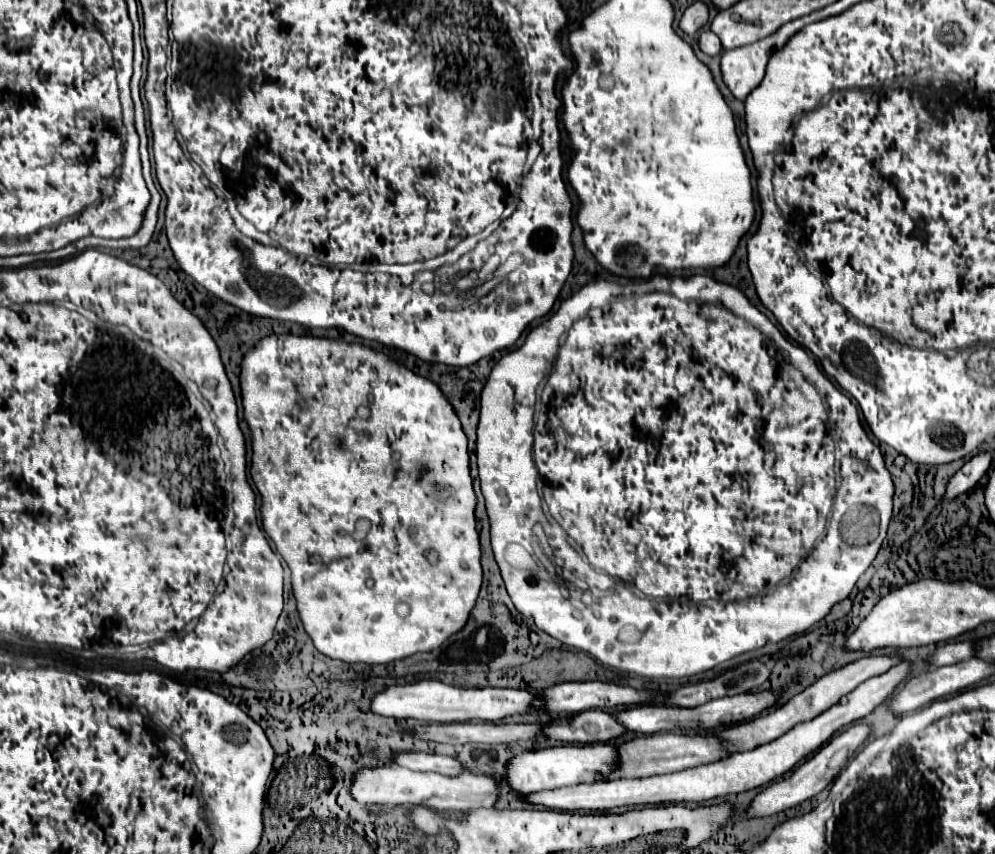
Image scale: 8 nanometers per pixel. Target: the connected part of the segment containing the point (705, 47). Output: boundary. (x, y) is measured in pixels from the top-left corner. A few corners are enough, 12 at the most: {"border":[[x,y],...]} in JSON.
{"border":[[705,30],[699,48],[707,56],[721,54],[723,46],[715,32]]}

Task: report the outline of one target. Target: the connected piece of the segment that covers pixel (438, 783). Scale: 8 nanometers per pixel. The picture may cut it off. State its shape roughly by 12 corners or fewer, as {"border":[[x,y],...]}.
{"border":[[403,766],[359,770],[351,794],[363,804],[493,808],[487,774],[449,778]]}

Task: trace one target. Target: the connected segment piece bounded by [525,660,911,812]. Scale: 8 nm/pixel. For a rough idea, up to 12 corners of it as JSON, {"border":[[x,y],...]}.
{"border":[[903,660],[815,720],[725,760],[527,794],[557,810],[705,802],[769,784],[887,702]]}

